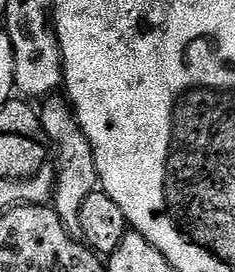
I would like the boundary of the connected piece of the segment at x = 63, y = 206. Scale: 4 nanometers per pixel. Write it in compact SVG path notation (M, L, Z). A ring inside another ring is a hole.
M52 94L42 101L43 108L38 109L39 126L42 135L51 139L55 147L55 172L53 171L53 207L59 214L60 220L71 234L78 233L79 223L77 214L81 202L96 191L97 177L95 174L95 159L91 156L91 148L75 120L70 103L62 95ZM60 96L60 97L59 97ZM55 200L55 201L54 201Z

